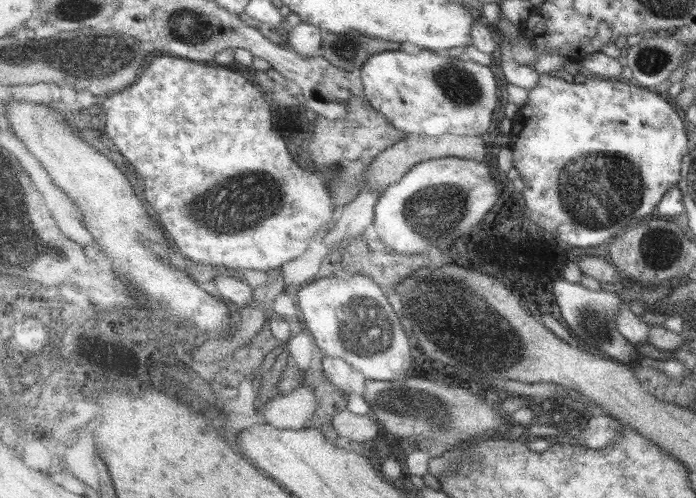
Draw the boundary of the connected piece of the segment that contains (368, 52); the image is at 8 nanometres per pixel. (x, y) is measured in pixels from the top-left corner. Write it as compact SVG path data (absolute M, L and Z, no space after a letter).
M323 29L322 44L322 51L325 52L323 56L331 64L354 73L360 73L365 62L377 52L403 48L403 44L377 40L377 38L371 38L357 30L345 34L335 34Z

